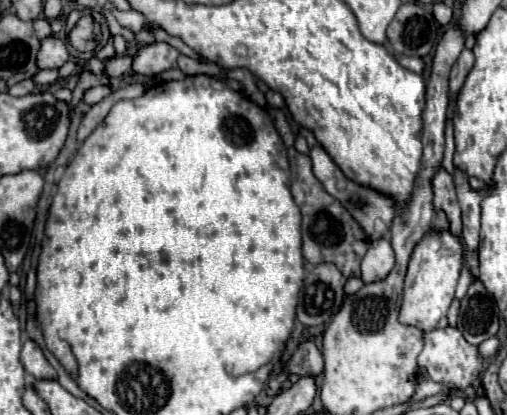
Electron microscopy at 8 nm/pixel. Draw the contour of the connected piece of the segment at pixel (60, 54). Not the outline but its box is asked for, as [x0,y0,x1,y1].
[38,37,70,69]

